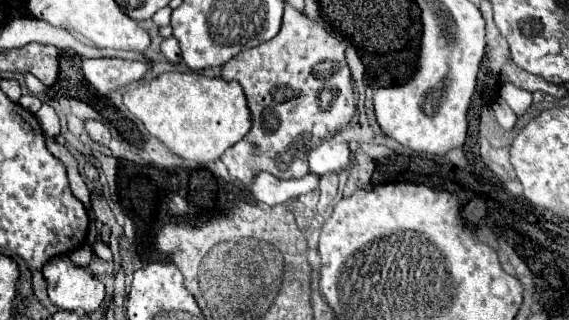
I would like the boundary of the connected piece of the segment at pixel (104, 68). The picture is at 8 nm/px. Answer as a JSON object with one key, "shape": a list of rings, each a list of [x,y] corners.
{"shape":[[[118,57],[84,59],[82,73],[89,85],[98,93],[106,95],[118,87],[126,87],[130,81],[142,79],[150,71],[148,61],[128,61]]]}

